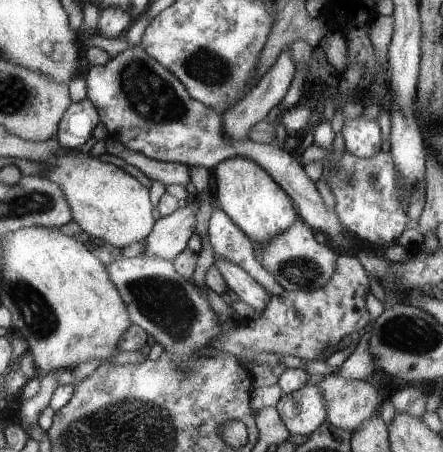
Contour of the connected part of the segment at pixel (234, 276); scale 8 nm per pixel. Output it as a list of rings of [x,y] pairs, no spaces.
[[[216,259],[213,264],[220,271],[222,278],[226,281],[228,288],[234,290],[241,301],[246,302],[256,310],[264,310],[271,294],[267,293],[249,272],[232,261]]]

